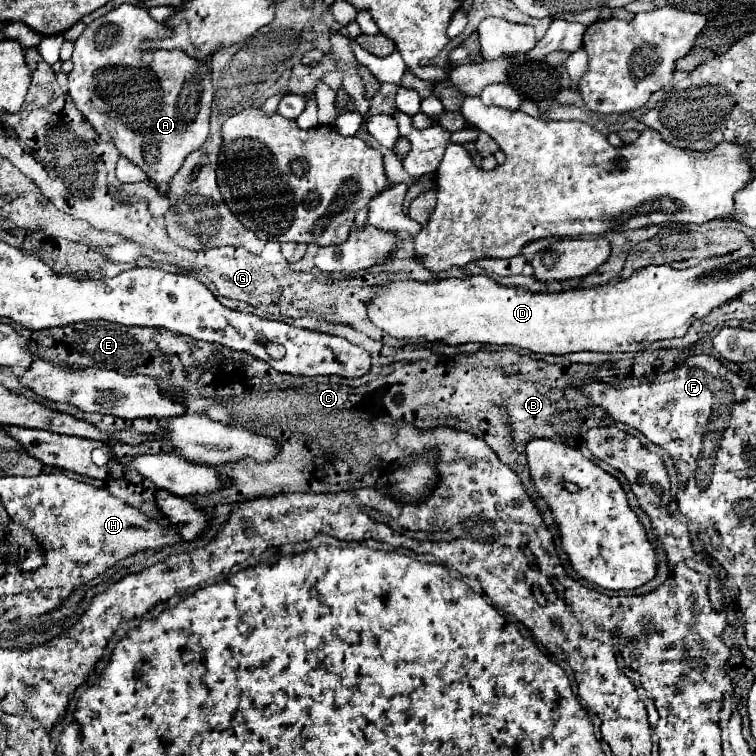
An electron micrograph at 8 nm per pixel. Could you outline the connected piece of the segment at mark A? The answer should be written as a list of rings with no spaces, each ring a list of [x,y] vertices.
[[[120,5],[104,17],[92,21],[76,39],[76,49],[72,55],[74,69],[68,75],[70,97],[74,105],[84,113],[98,133],[112,137],[112,143],[118,147],[118,151],[138,165],[158,189],[164,189],[182,167],[186,155],[200,149],[206,141],[212,105],[212,79],[208,63],[200,65],[182,51],[138,49],[142,39],[160,39],[168,35],[170,31],[162,23],[156,23],[144,7]]]

